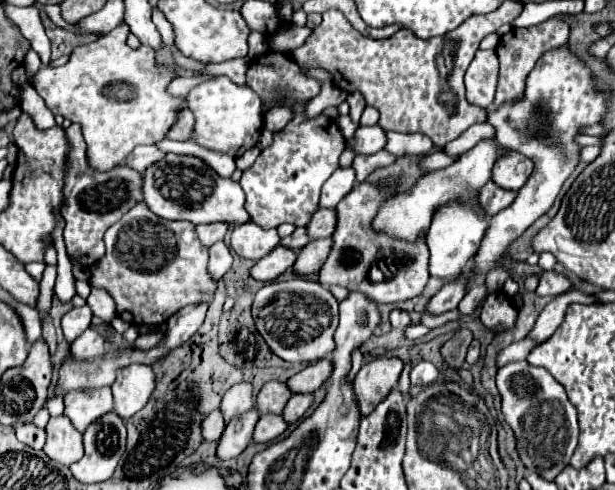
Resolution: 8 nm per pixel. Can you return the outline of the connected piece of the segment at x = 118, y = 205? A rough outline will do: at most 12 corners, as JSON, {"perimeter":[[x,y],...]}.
{"perimeter":[[81,125],[69,135],[67,253],[93,265],[103,235],[143,201],[143,173],[89,167]]}

